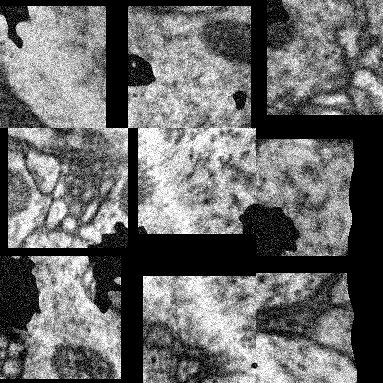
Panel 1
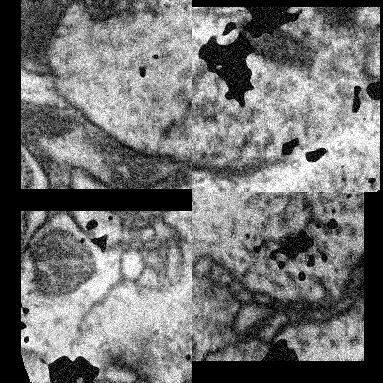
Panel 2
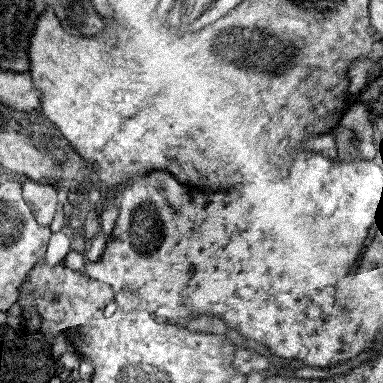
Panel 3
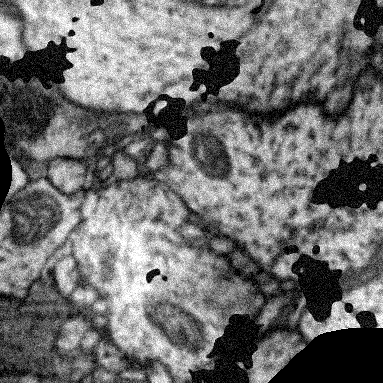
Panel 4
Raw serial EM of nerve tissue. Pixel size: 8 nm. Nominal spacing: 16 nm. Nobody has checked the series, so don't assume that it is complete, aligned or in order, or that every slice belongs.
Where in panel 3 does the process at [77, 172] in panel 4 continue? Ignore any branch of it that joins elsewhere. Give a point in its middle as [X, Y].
[42, 198]

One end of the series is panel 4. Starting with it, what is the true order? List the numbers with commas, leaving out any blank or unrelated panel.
4, 2, 1, 3

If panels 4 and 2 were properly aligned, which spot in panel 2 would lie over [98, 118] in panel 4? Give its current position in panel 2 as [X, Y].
[122, 151]

